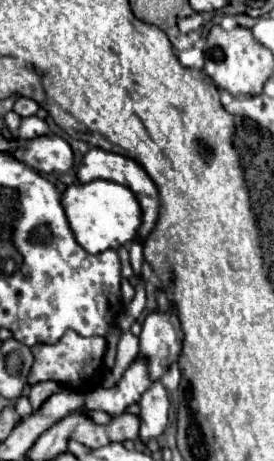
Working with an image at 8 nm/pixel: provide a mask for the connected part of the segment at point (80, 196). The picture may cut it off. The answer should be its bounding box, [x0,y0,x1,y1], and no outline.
[62,181,140,253]

